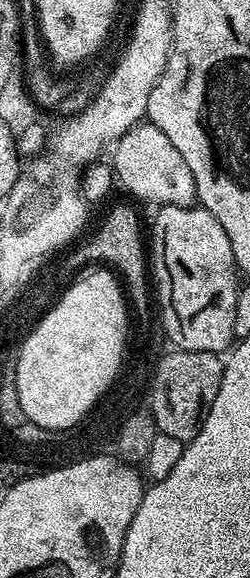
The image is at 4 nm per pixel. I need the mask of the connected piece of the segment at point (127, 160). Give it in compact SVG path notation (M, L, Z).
M150 123L134 125L124 137L114 142L114 149L114 176L118 184L120 186L123 184L133 196L140 197L143 201L152 201L155 207L164 205L185 207L196 204L193 171L189 171L185 159L181 159L181 151L177 151L173 143L169 143L165 131Z

